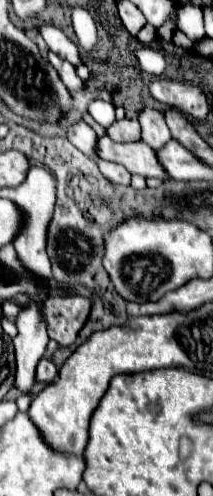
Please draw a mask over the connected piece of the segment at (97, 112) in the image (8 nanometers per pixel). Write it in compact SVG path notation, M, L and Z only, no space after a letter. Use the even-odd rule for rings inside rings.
M94 99L88 105L88 113L92 115L92 119L96 119L96 123L108 127L108 123L114 121L114 105L112 101L104 101L104 99Z

